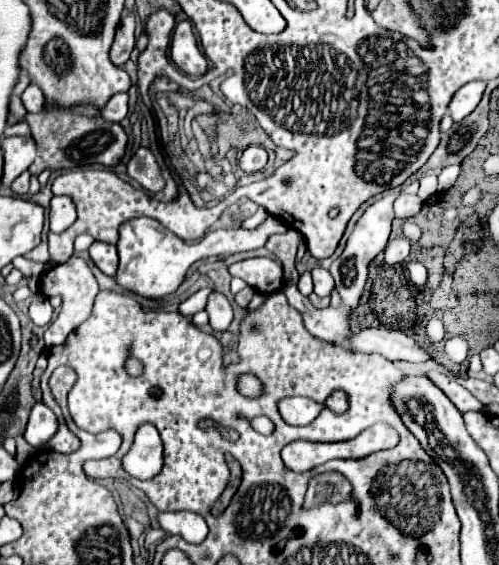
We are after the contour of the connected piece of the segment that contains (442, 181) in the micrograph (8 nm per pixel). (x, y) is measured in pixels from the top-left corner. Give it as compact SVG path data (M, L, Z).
M459 164L448 166L442 170L438 176L438 191L445 192L456 182L461 171Z

